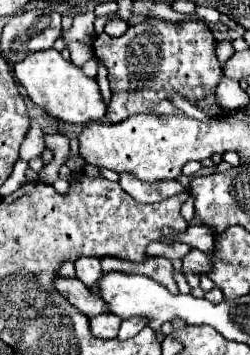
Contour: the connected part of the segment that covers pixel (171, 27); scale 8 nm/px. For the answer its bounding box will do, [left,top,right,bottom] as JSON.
[93,18,223,124]

